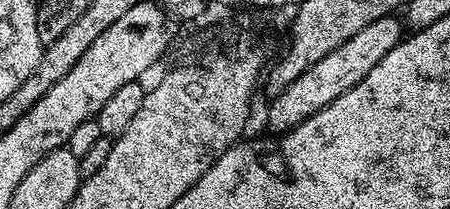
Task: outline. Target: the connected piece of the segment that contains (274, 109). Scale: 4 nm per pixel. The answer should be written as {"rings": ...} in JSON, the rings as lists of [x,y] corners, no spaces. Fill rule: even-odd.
{"rings":[[[389,16],[382,20],[374,20],[374,24],[366,24],[358,36],[350,36],[346,44],[338,44],[334,52],[322,56],[318,64],[306,68],[298,80],[291,82],[285,90],[275,91],[271,96],[272,103],[268,106],[268,126],[276,133],[276,136],[283,136],[292,130],[295,126],[300,126],[310,116],[314,116],[322,108],[326,108],[338,96],[350,92],[354,84],[358,84],[390,52],[399,42],[402,41],[398,18]]]}

